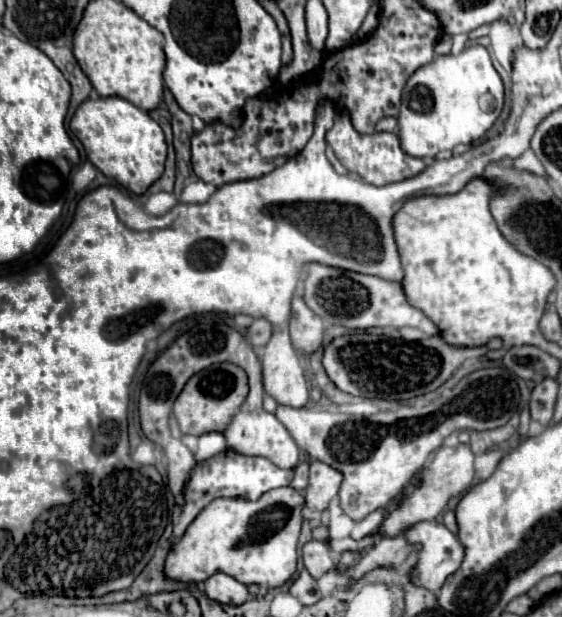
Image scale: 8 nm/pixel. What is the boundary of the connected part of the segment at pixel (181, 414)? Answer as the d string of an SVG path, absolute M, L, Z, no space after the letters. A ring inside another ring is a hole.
M218 363L212 365L196 375L190 377L182 393L174 403L174 417L182 433L188 435L202 435L208 431L224 431L226 425L232 421L240 405L246 401L248 395L248 377L246 373L232 363Z

